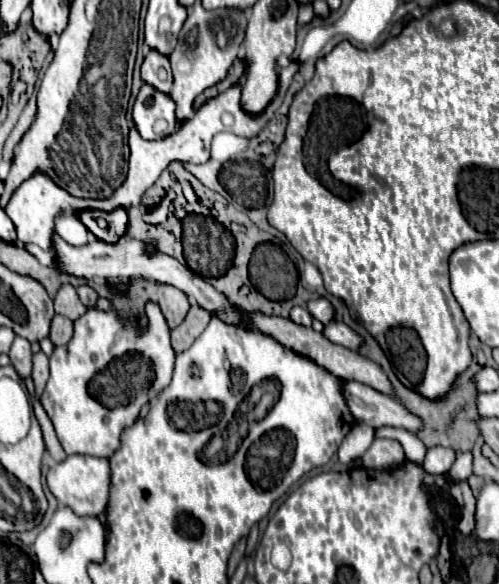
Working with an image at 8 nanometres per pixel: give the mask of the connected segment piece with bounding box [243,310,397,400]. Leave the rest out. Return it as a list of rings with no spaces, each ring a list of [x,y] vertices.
[[[243,310],[243,316],[247,316],[247,320],[251,320],[251,324],[255,324],[255,330],[257,330],[257,332],[261,332],[261,334],[265,334],[265,336],[271,336],[271,338],[275,338],[279,344],[283,344],[285,348],[295,350],[295,352],[299,352],[299,354],[311,358],[311,360],[317,362],[319,366],[327,368],[331,374],[335,374],[335,376],[339,376],[339,378],[343,378],[343,380],[355,380],[355,382],[367,384],[367,386],[375,388],[377,392],[383,392],[383,394],[393,396],[393,398],[397,400],[395,388],[393,388],[393,384],[389,382],[389,378],[387,378],[387,374],[383,372],[383,368],[381,368],[377,362],[369,360],[367,356],[361,356],[359,352],[349,350],[349,348],[343,348],[343,346],[339,346],[339,344],[331,344],[321,332],[315,332],[313,328],[299,326],[299,324],[295,324],[291,318],[283,318],[283,316],[275,316],[275,314],[267,316],[267,314],[263,314],[263,312],[247,312],[247,310]]]

